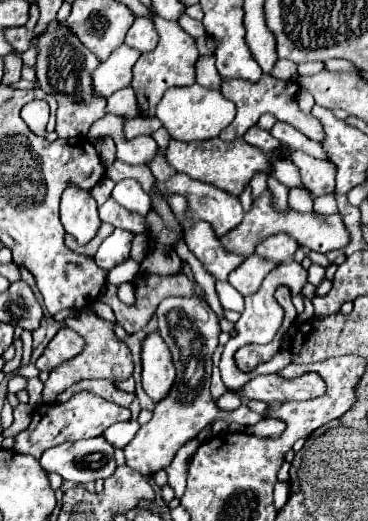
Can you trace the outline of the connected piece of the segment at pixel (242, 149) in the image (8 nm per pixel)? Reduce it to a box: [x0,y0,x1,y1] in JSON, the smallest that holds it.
[166,138,272,196]

